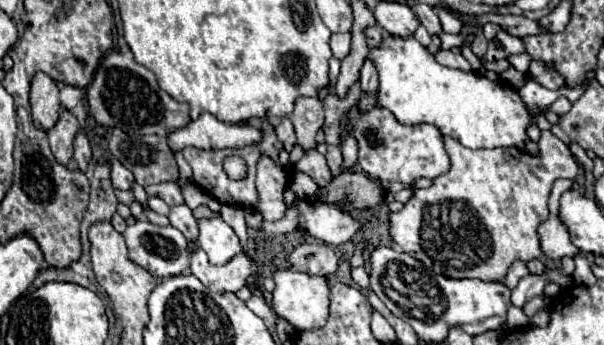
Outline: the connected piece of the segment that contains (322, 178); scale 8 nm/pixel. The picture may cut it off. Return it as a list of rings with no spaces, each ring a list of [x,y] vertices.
[[[308,150],[300,158],[300,162],[296,164],[296,170],[308,174],[320,188],[330,184],[330,180],[332,180],[332,174],[330,174],[326,158],[322,154],[318,154],[316,150]]]

